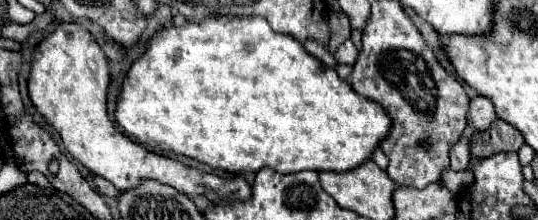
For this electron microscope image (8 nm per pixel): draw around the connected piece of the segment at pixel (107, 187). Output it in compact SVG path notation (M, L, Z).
M95 176L95 188L99 188L99 192L109 196L109 198L119 198L121 196L121 190L117 190L109 180L105 180L101 176Z

